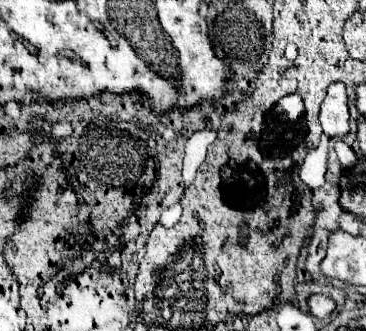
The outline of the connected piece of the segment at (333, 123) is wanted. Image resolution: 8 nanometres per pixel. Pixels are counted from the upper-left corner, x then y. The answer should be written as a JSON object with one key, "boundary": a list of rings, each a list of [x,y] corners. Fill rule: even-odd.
{"boundary":[[[330,84],[328,94],[320,108],[320,124],[328,138],[342,138],[350,132],[350,114],[348,114],[348,94],[344,84]]]}

